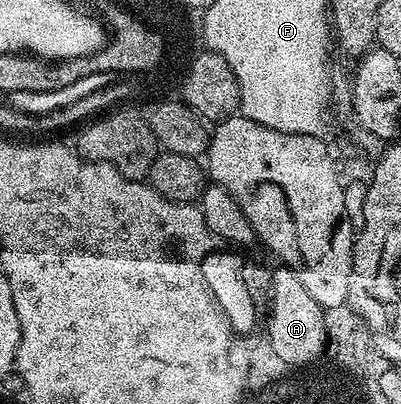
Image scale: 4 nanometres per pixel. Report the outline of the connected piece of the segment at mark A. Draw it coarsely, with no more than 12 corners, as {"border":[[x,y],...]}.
{"border":[[288,266],[271,274],[265,340],[307,368],[329,318]]}

